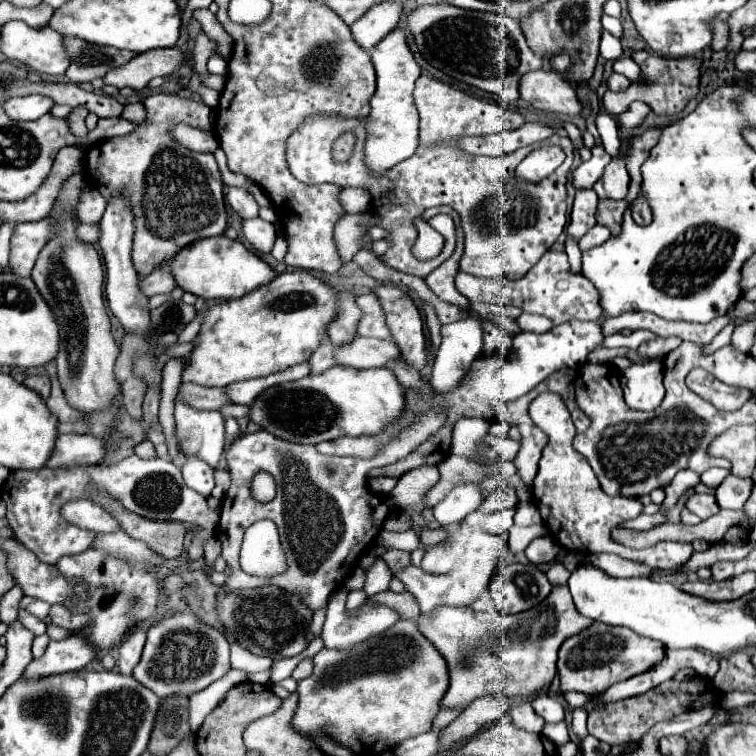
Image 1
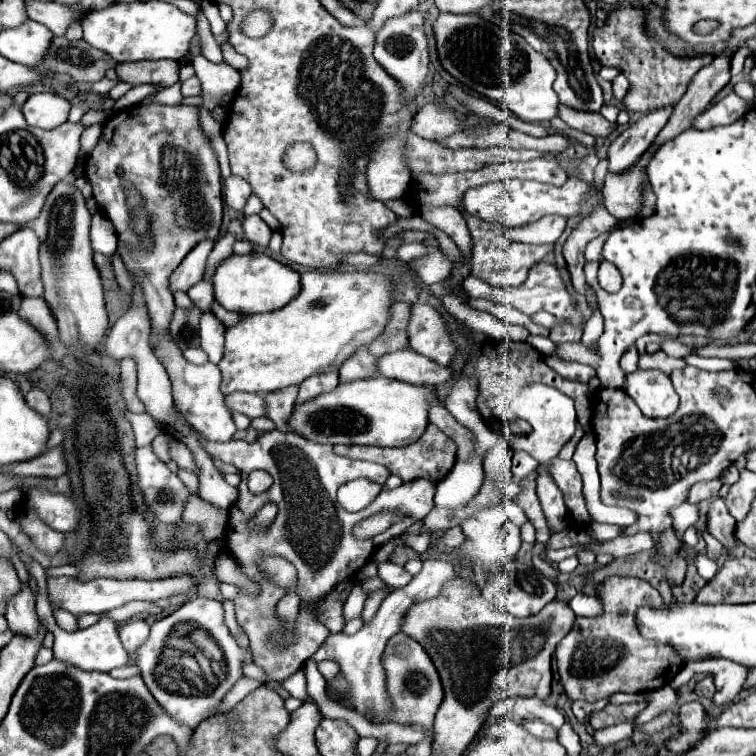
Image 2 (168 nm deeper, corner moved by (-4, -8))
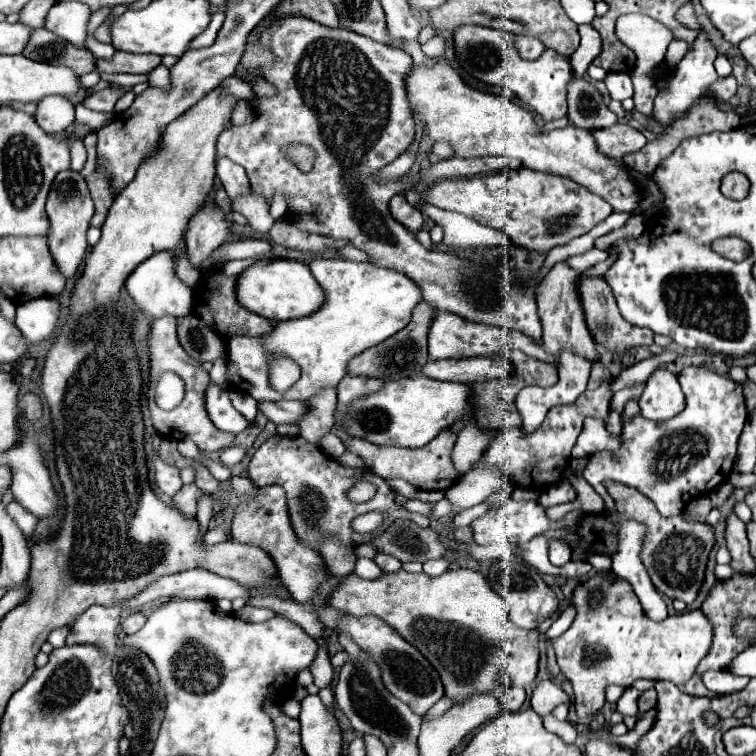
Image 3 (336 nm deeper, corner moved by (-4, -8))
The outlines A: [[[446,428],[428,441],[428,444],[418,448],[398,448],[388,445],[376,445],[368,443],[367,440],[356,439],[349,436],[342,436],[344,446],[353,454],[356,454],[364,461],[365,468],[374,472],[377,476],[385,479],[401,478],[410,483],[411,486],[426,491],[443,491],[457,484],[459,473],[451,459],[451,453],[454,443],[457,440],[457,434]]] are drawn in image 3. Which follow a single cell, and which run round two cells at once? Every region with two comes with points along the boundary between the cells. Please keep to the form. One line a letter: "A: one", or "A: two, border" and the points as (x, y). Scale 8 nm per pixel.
A: one

